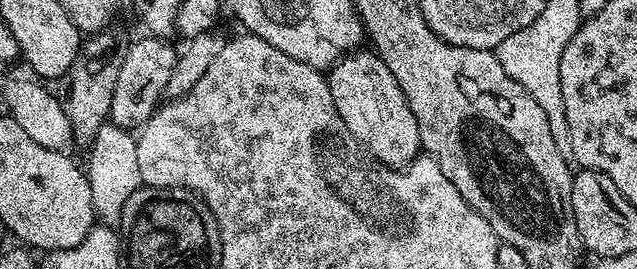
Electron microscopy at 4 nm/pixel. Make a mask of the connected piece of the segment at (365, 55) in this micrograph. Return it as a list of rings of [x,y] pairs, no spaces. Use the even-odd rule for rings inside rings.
[[[361,48],[347,54],[327,71],[326,77],[338,116],[342,116],[354,140],[361,142],[376,161],[383,166],[399,168],[409,166],[417,158],[422,150],[418,120],[414,120],[410,104],[406,104],[406,96],[402,88],[398,88],[398,80],[394,80],[390,68],[382,64],[375,52]]]

